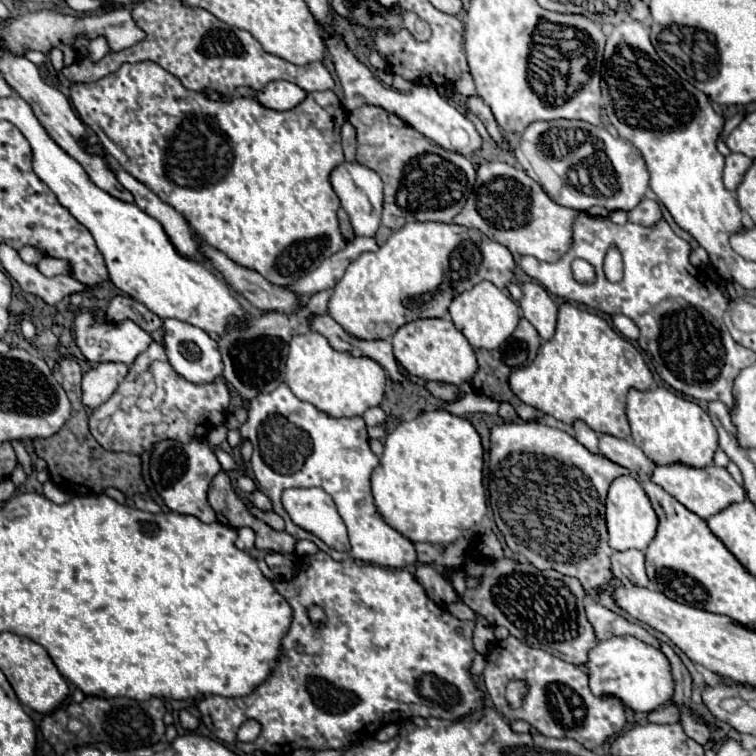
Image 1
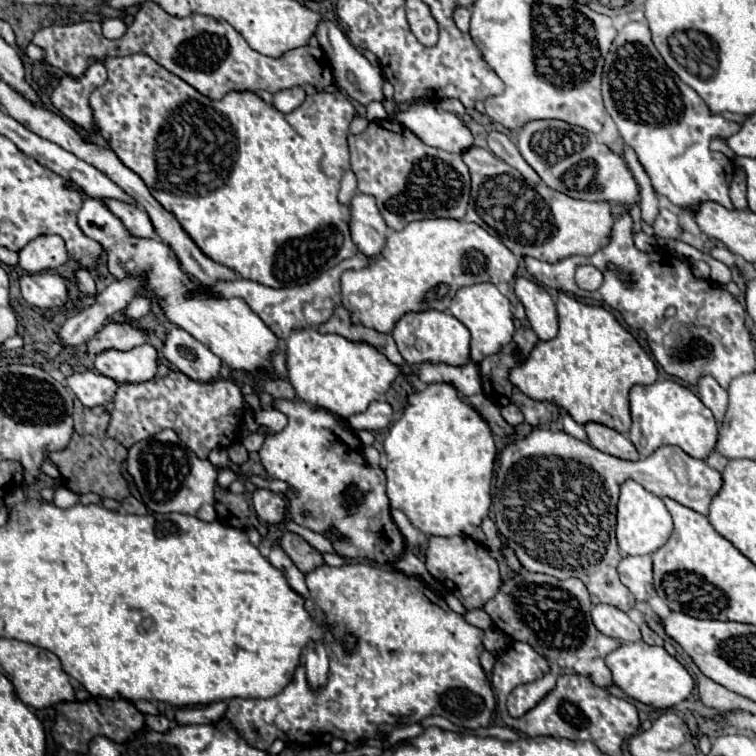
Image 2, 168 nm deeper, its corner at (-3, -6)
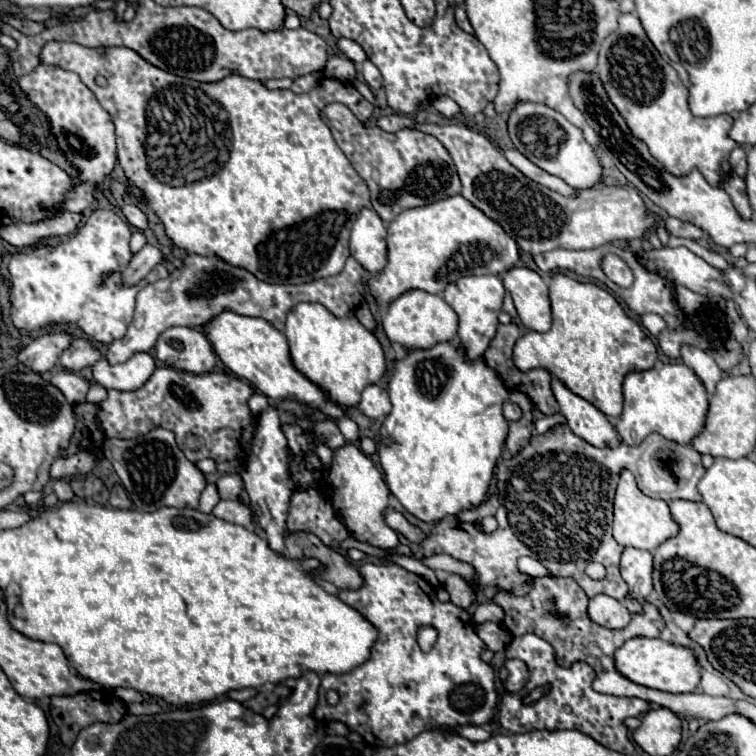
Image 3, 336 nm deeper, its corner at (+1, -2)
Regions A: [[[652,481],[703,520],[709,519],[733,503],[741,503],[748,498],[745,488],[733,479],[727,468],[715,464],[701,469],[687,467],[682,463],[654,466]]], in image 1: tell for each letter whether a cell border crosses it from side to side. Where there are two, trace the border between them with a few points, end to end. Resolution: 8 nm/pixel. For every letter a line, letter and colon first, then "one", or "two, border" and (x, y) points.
A: one

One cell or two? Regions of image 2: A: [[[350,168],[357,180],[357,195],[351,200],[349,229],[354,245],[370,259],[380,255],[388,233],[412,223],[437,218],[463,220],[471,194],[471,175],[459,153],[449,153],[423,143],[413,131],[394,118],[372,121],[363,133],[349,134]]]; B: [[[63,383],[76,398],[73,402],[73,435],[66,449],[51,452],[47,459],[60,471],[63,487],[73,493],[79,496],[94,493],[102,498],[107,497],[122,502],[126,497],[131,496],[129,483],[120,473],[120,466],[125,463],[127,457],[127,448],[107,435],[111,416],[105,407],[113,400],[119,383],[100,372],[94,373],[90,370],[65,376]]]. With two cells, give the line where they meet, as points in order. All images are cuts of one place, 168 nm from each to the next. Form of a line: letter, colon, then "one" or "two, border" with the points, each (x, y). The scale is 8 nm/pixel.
A: two, border (357, 192), (363, 192), (372, 197), (385, 225), (390, 230)
B: two, border (76, 401), (78, 400), (88, 407), (94, 407), (97, 404), (105, 405)

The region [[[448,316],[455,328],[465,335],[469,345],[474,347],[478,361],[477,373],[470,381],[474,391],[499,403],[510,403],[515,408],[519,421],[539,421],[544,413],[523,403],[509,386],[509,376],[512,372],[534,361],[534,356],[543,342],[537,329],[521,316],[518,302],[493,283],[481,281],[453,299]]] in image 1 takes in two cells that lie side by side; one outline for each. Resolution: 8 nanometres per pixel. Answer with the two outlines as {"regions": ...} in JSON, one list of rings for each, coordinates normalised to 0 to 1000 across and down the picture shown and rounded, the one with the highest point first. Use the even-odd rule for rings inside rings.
{"regions":[[[[636,372],[599,396],[593,418],[602,434],[615,443],[623,459],[653,463],[683,438],[689,413],[685,399],[676,396],[669,385],[659,382],[647,372]]],[[[689,418],[683,438],[659,460],[653,460],[653,463],[627,460],[632,478],[632,489],[624,504],[622,504],[622,509],[624,509],[628,519],[636,520],[636,522],[648,525],[660,533],[675,533],[681,540],[687,557],[713,557],[720,550],[720,546],[712,544],[708,538],[701,538],[696,533],[692,533],[676,517],[673,497],[684,487],[692,487],[706,478],[706,471],[713,466],[713,459],[716,459],[717,452],[718,450],[716,450],[713,440],[710,440],[710,435],[693,418]]]]}

